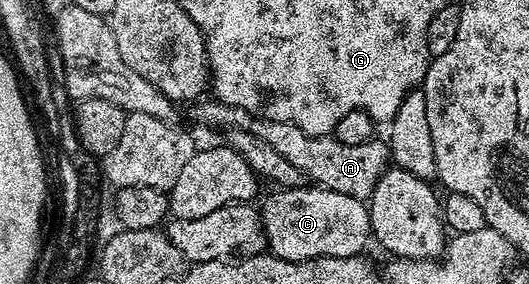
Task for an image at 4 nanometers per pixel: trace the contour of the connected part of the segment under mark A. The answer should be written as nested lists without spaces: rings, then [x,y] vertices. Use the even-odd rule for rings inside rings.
[[[202,98],[193,105],[190,116],[198,124],[207,124],[210,128],[227,130],[230,128],[243,128],[252,134],[264,138],[268,145],[276,150],[280,157],[286,158],[292,166],[302,172],[307,181],[313,182],[317,187],[334,190],[336,193],[346,194],[360,201],[367,201],[376,182],[386,171],[389,159],[389,145],[380,138],[369,140],[366,143],[349,146],[329,136],[306,136],[300,126],[292,126],[288,122],[275,120],[261,120],[259,116],[248,114],[248,110],[228,106],[216,98]]]

